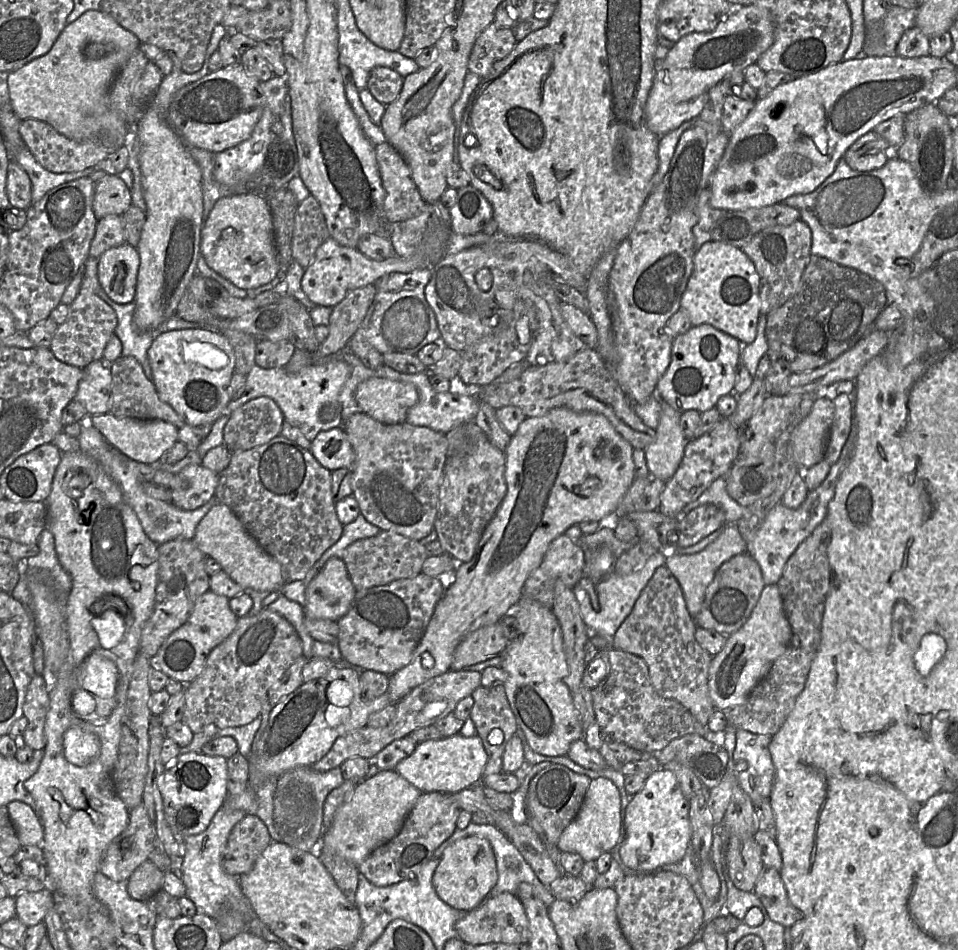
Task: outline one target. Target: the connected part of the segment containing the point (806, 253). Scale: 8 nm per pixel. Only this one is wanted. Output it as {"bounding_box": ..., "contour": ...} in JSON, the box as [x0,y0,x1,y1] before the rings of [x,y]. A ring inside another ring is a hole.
{"bounding_box":[741,219,812,315],"contour":[[[799,219],[786,226],[764,229],[741,248],[754,264],[760,278],[760,315],[768,315],[796,293],[804,269],[812,255],[811,244],[811,230]]]}

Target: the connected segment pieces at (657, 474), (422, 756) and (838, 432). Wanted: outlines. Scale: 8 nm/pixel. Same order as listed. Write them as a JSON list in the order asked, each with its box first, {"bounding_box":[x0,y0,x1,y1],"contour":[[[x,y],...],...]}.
[{"bounding_box":[645,400,689,482],"contour":[[[659,400],[660,421],[653,442],[645,448],[650,476],[667,482],[678,469],[689,441],[680,426],[681,412]]]},{"bounding_box":[395,733,487,793],"contour":[[[460,733],[417,744],[415,751],[400,761],[395,771],[422,793],[457,793],[479,784],[487,762],[487,753],[481,738],[476,734],[465,737]]]},{"bounding_box":[824,394,852,466],"contour":[[[839,394],[833,400],[835,411],[824,459],[832,466],[841,455],[852,425],[852,402],[850,395]]]}]

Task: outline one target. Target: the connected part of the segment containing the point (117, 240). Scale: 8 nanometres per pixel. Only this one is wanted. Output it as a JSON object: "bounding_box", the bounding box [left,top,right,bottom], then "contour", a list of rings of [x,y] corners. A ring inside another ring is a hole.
{"bounding_box":[89,214,126,259],"contour":[[[115,214],[107,215],[97,221],[89,256],[98,259],[106,250],[124,243],[126,238],[122,217]]]}

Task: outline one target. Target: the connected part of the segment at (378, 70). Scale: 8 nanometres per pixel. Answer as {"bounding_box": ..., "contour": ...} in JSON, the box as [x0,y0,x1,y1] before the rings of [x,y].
{"bounding_box":[367,67,404,106],"contour":[[[375,67],[370,72],[367,90],[386,106],[398,98],[403,87],[403,79],[404,77],[388,67]]]}

